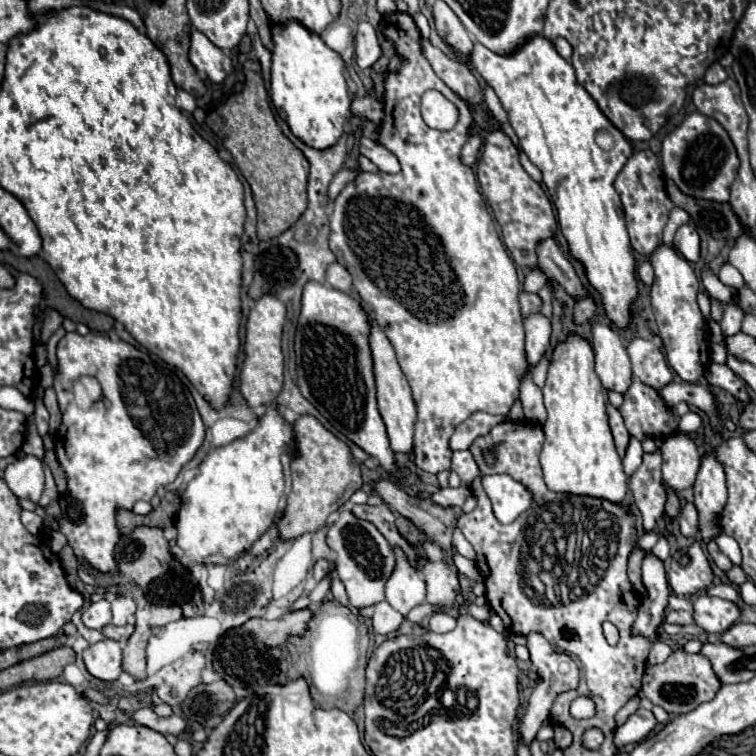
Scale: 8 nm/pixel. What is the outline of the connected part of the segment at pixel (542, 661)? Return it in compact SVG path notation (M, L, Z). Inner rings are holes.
M529 632L527 634L527 648L529 648L529 654L531 654L531 662L533 666L537 668L537 674L541 676L541 682L535 686L529 702L527 702L527 708L525 708L525 714L519 722L519 740L525 744L525 746L531 746L537 730L543 726L543 722L549 718L549 710L551 710L551 704L555 700L555 696L559 692L565 692L565 690L571 690L571 688L577 688L577 682L579 682L579 668L575 664L573 658L569 658L567 654L557 654L553 650L553 646L545 640L545 636L541 636L539 632Z

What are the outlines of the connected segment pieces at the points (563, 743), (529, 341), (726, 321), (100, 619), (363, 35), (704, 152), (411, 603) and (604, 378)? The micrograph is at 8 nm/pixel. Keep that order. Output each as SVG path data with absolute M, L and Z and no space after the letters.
M557 726L557 728L555 728L555 738L553 738L553 740L555 740L555 744L563 750L563 748L567 748L567 746L571 744L571 732L565 730L563 726Z
M533 314L525 318L525 352L529 370L535 368L549 350L549 338L551 338L551 322L545 316Z
M727 304L723 310L723 318L721 318L721 330L725 336L733 336L733 332L741 330L741 322L743 322L743 310L735 304Z
M99 600L93 602L85 612L83 612L83 624L87 628L95 628L101 630L103 626L107 626L111 622L111 606L107 600Z
M359 22L355 34L355 60L361 68L371 68L381 54L379 38L369 22Z
M693 112L683 120L679 128L665 136L661 146L661 166L665 176L671 178L683 194L727 202L729 186L739 168L739 158L729 134L721 124L701 112Z
M393 548L395 570L385 584L385 600L401 614L409 614L411 608L425 600L425 580L411 566L401 548Z
M595 322L591 326L591 348L603 388L623 394L631 384L631 362L619 334L611 326Z

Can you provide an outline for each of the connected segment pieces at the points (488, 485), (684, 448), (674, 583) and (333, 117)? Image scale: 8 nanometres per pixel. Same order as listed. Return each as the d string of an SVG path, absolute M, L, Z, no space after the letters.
M486 475L482 477L482 483L487 496L493 502L493 512L497 520L503 524L511 524L533 502L533 496L529 496L529 490L521 482L513 480L511 476Z
M671 436L661 446L663 454L663 482L667 488L681 492L691 488L701 466L697 446L687 436Z
M695 542L685 550L677 550L669 562L669 586L679 596L693 596L705 590L713 582L713 572L701 550L701 544Z
M295 20L273 24L271 40L271 100L277 114L305 144L321 150L333 146L351 116L349 106L356 93L356 85L347 75L343 58L319 36L313 38L313 34Z

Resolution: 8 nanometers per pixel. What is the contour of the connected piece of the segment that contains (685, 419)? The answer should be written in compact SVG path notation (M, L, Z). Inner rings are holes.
M687 412L685 416L681 416L681 422L679 422L679 426L683 428L683 432L693 432L693 430L697 430L699 426L701 426L701 416L697 414L697 412Z

